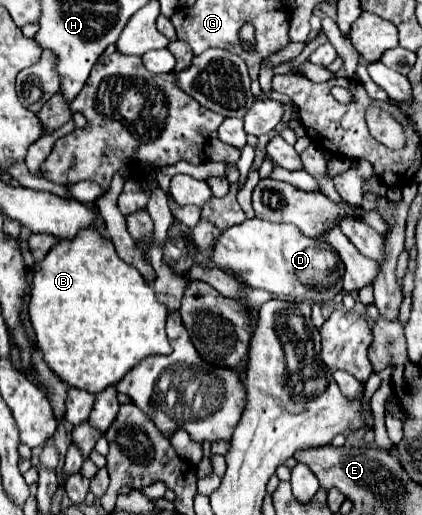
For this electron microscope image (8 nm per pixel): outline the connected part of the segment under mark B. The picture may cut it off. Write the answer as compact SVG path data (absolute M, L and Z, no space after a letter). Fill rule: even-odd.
M85 228L71 240L61 240L37 264L29 316L37 334L37 344L49 368L69 386L97 394L107 386L115 386L133 366L151 354L169 354L171 346L165 334L167 308L157 300L153 286L145 284L137 268L125 264L107 234Z

